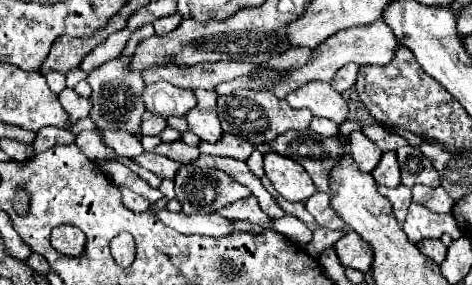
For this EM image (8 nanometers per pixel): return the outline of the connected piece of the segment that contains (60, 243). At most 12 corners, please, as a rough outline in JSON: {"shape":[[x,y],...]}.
{"shape":[[57,226],[51,246],[67,256],[79,256],[85,238],[75,226]]}

